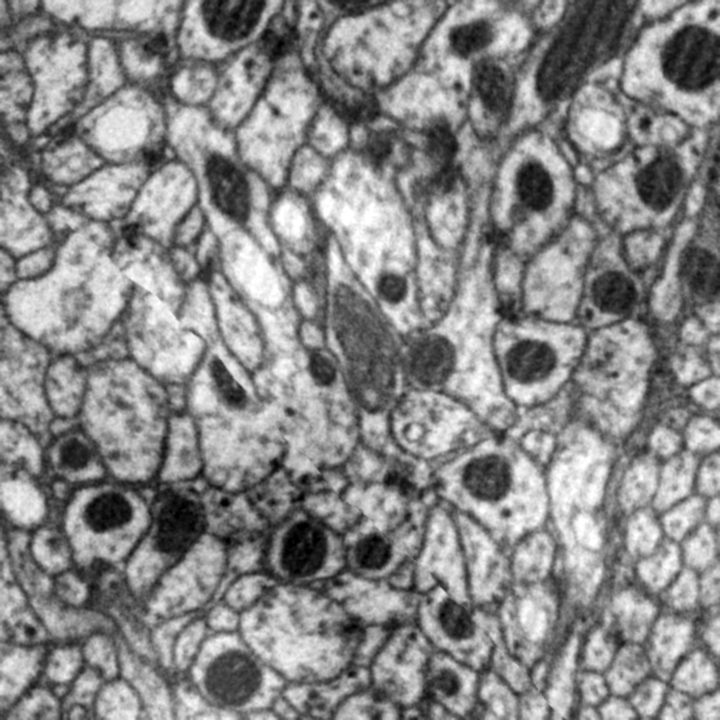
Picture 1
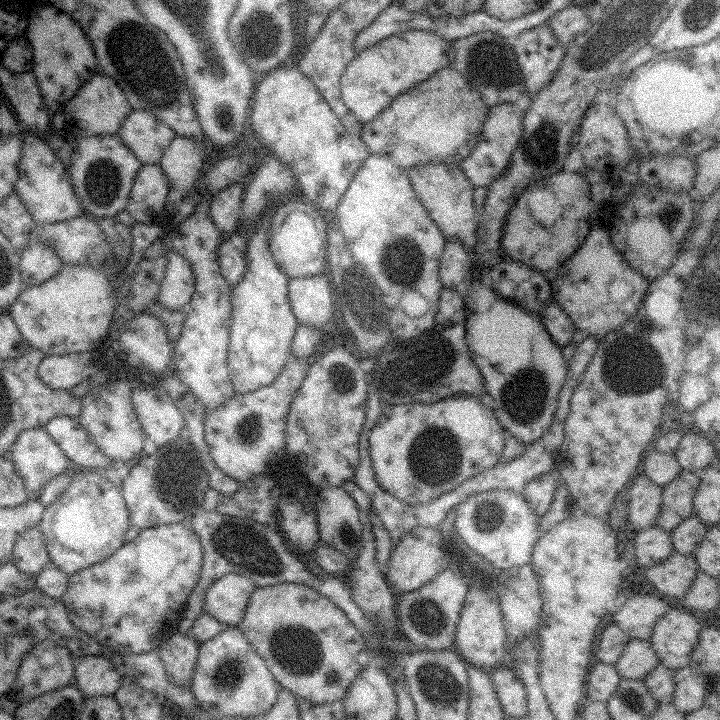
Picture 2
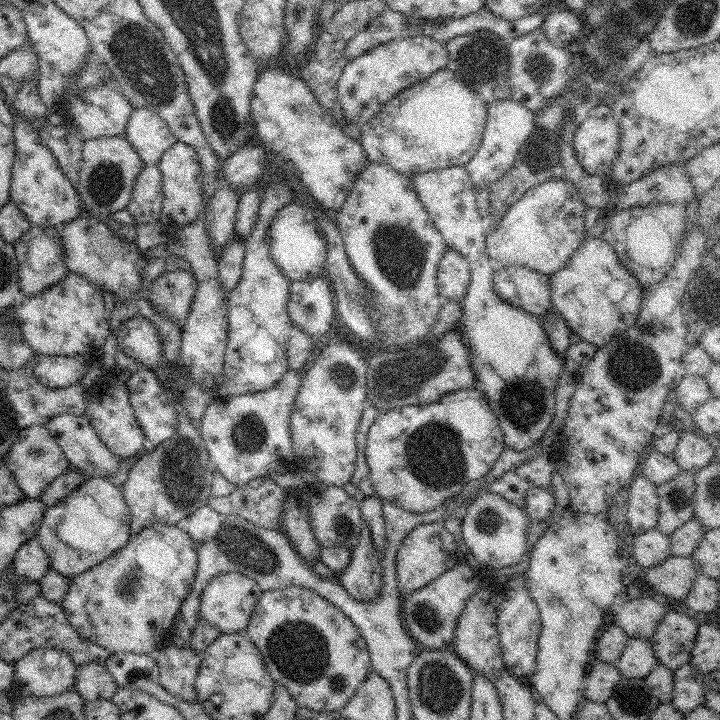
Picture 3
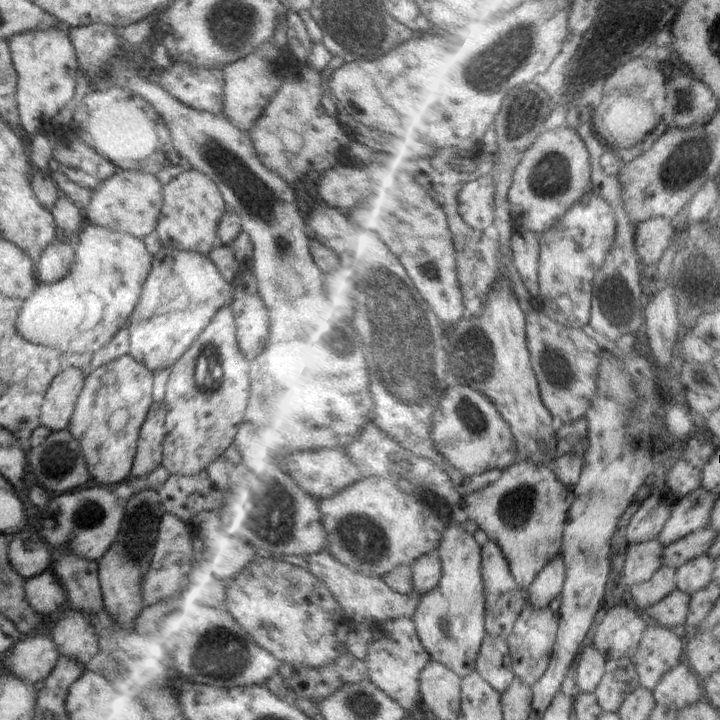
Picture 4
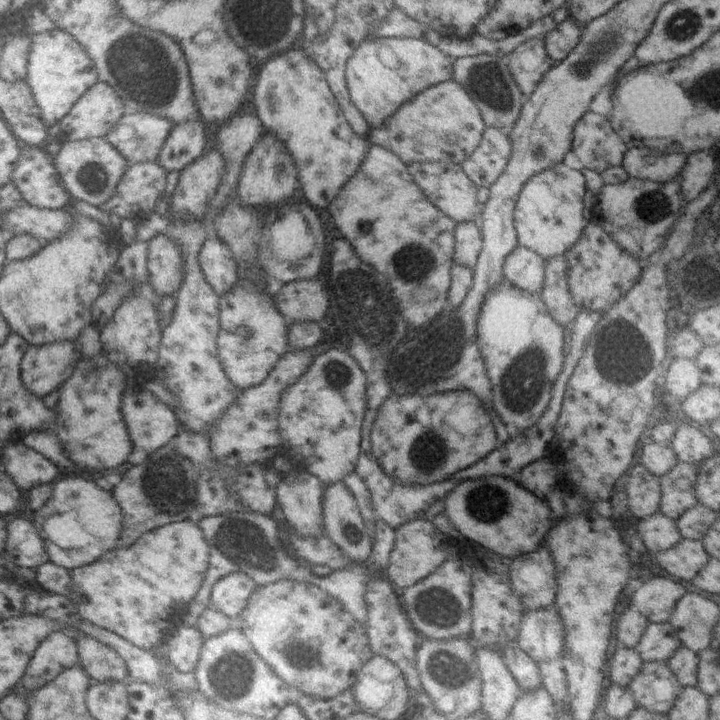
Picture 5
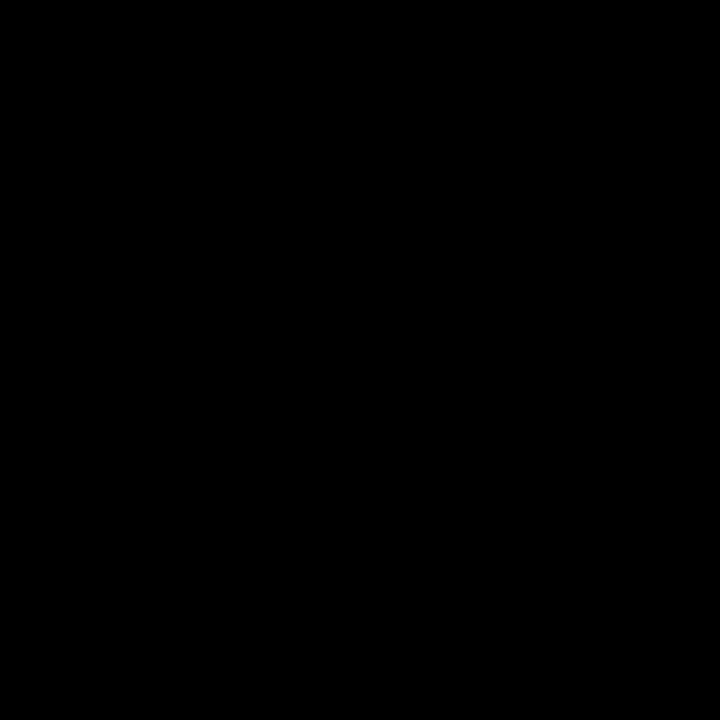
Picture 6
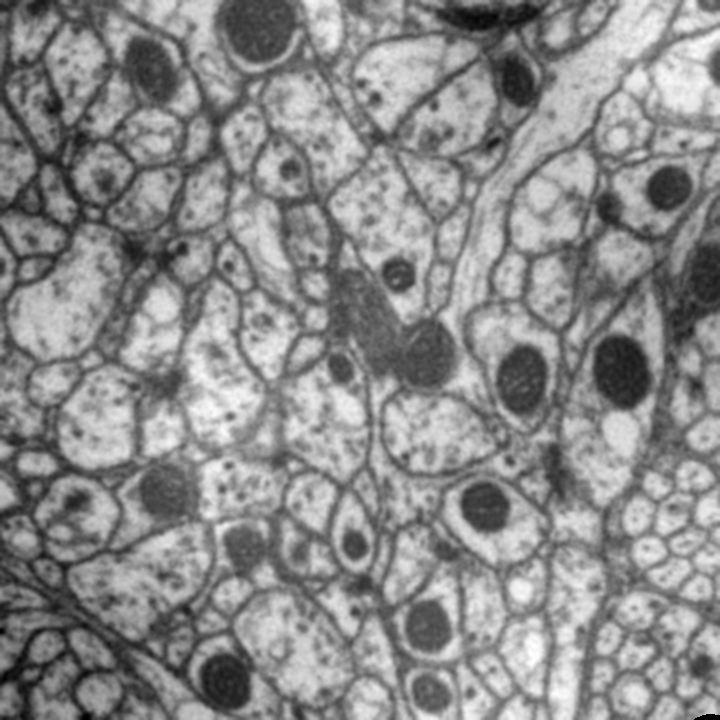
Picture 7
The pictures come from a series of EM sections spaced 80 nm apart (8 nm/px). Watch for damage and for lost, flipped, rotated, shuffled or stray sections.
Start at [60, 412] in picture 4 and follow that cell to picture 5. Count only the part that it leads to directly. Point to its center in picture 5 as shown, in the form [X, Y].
[44, 370]

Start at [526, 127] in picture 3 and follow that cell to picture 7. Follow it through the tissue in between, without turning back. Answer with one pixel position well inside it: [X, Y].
[482, 162]

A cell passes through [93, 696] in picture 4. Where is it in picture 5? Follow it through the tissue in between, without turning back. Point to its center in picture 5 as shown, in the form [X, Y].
[108, 703]

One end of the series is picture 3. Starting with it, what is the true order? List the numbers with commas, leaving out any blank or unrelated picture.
3, 2, 5, 7, 1, 4

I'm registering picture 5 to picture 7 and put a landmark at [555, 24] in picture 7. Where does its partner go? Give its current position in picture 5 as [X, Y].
[529, 45]

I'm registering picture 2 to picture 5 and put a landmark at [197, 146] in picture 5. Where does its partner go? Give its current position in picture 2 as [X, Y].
[201, 152]

